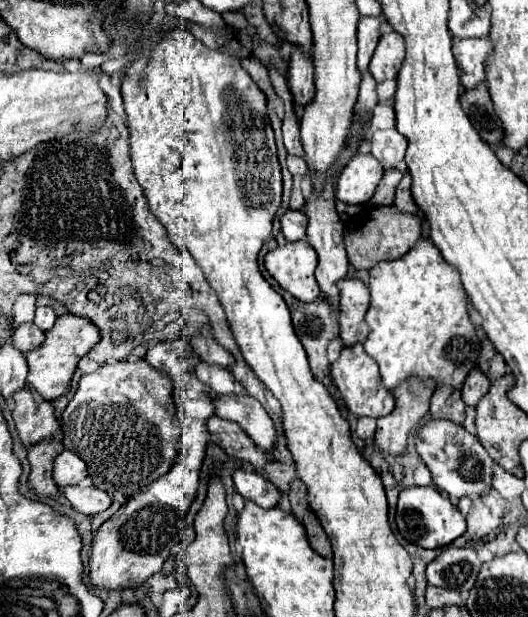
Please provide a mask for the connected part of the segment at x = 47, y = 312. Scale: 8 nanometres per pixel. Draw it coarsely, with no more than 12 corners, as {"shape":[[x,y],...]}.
{"shape":[[51,306],[37,308],[35,324],[47,332],[55,324]]}

